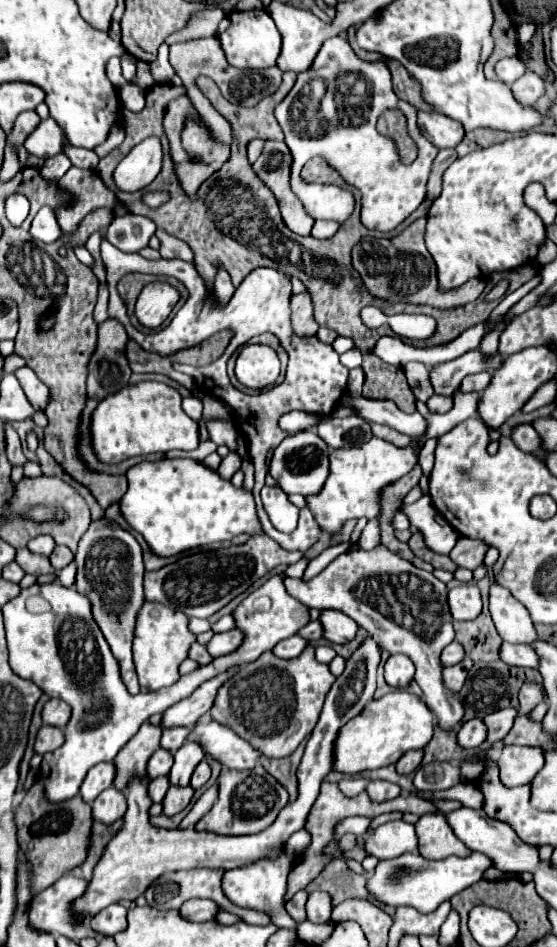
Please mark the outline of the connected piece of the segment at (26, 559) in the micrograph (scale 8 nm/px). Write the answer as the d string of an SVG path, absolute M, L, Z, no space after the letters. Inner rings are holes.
M22 547L22 549L16 549L16 559L14 559L26 573L32 573L32 575L46 575L46 573L52 573L54 567L50 565L50 559L44 557L44 555L38 555L38 553L30 553L28 547Z

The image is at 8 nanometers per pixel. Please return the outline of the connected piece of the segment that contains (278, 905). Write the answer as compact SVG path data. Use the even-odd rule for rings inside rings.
M282 851L274 859L258 859L246 867L236 867L224 873L224 893L230 897L236 905L248 907L248 909L260 909L266 913L272 913L272 923L286 927L286 929L296 929L296 921L286 913L284 909L284 893L286 893L286 877L288 871L292 869L294 857L290 857L286 851Z

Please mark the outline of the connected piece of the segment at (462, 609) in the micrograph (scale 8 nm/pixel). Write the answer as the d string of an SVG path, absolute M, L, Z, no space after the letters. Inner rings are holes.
M462 583L458 587L452 587L448 593L448 603L456 621L470 621L482 613L482 599L476 585Z

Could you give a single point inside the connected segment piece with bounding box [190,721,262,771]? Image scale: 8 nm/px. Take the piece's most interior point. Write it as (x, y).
(232, 751)

